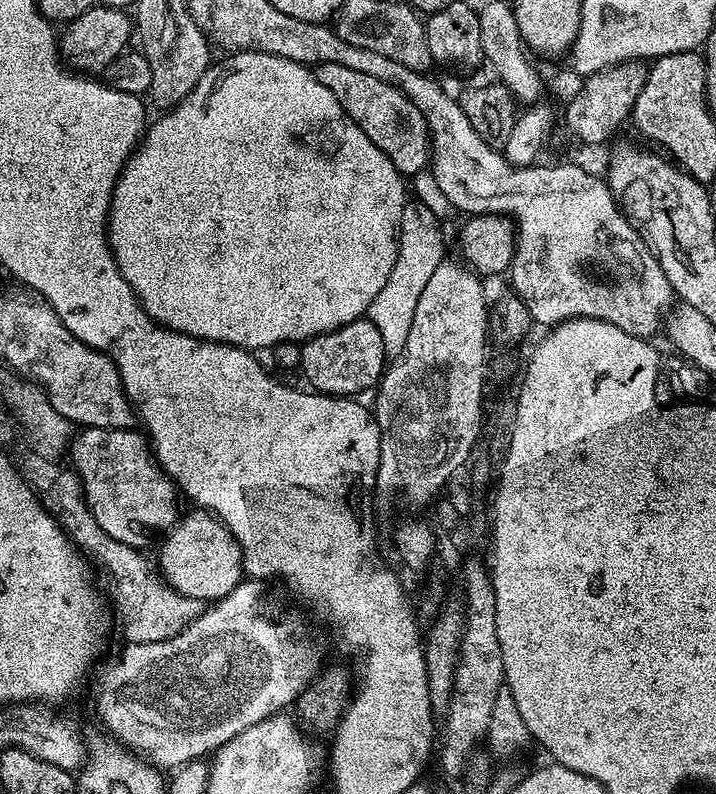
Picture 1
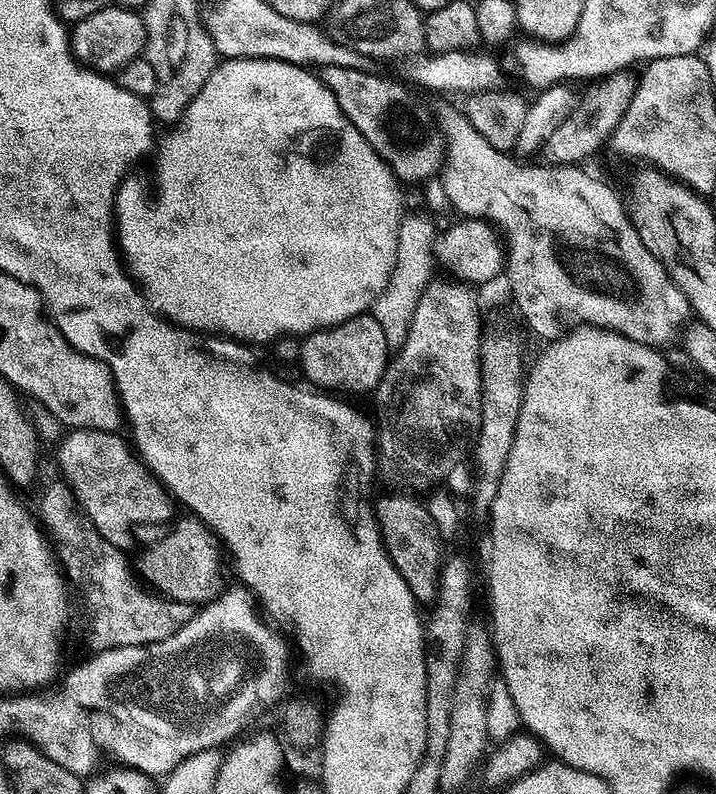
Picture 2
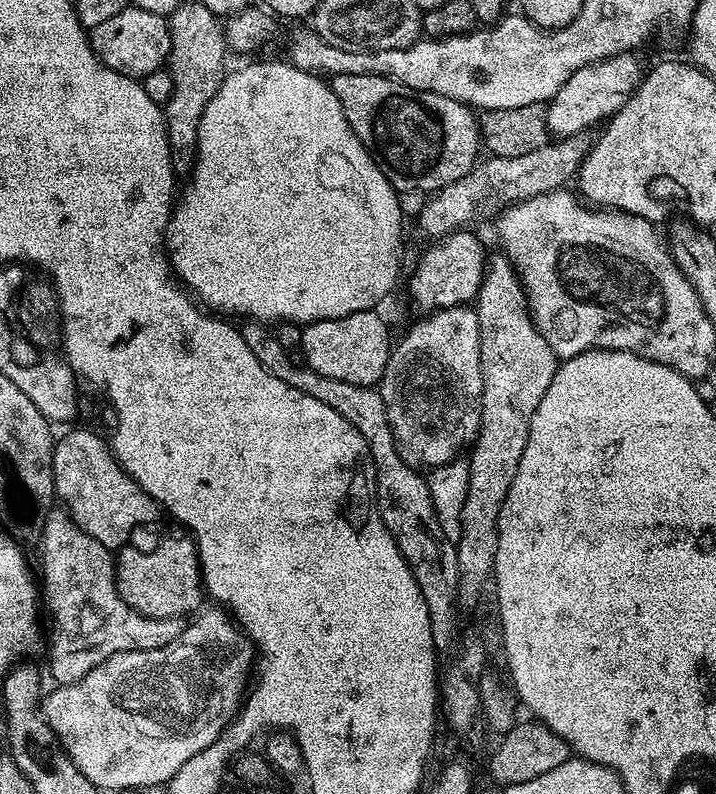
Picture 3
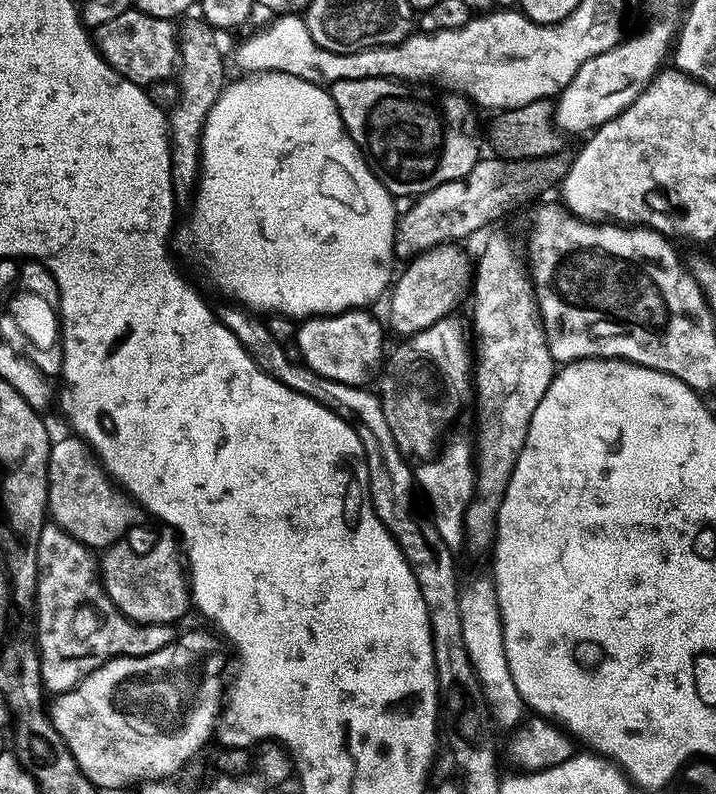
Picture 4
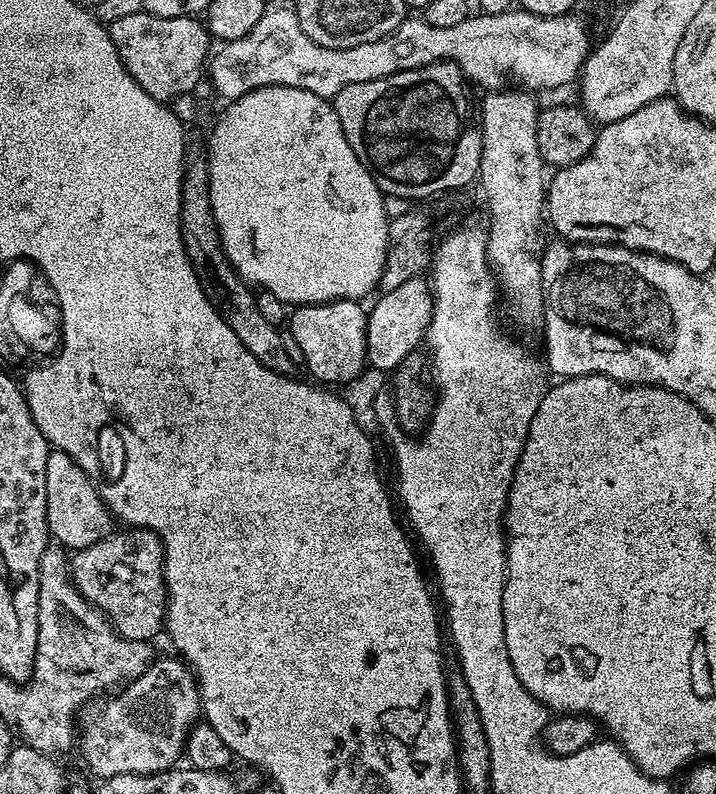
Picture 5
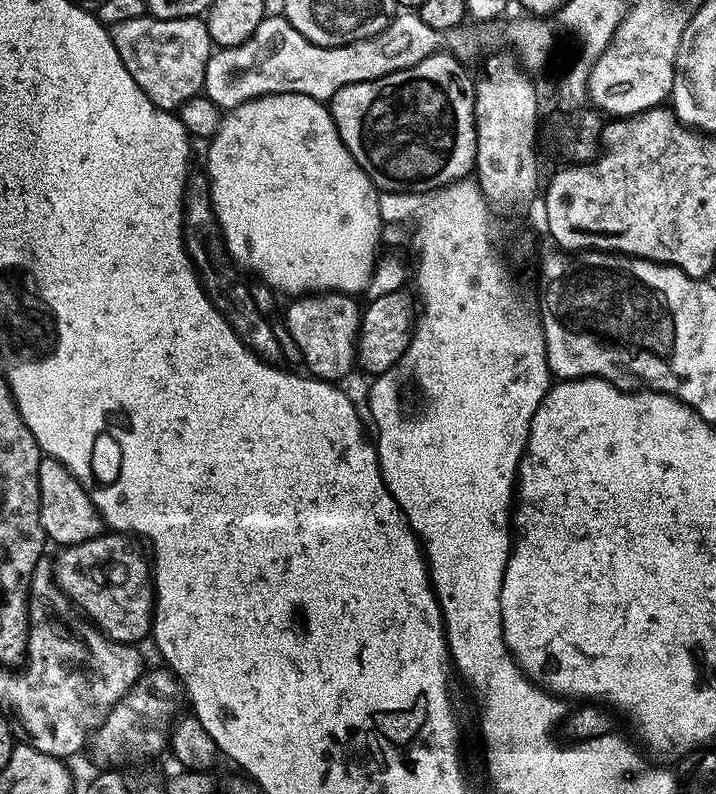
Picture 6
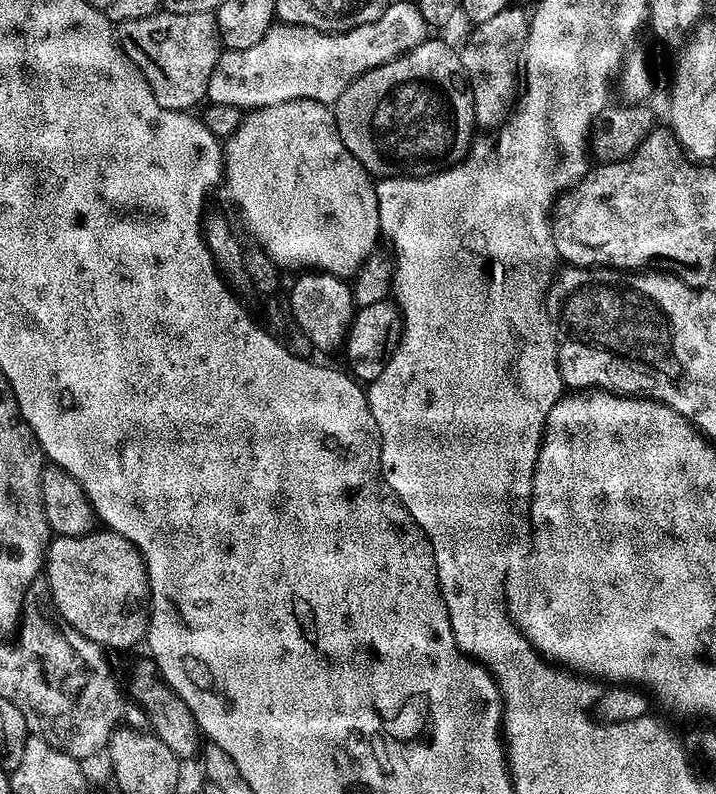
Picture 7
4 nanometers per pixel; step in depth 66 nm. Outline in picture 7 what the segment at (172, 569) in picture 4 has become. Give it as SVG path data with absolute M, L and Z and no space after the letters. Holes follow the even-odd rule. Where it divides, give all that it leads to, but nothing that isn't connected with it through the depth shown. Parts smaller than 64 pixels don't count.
M93 530L84 536L56 536L49 543L42 567L56 612L80 636L104 648L132 648L148 635L148 575L140 552L122 534Z

